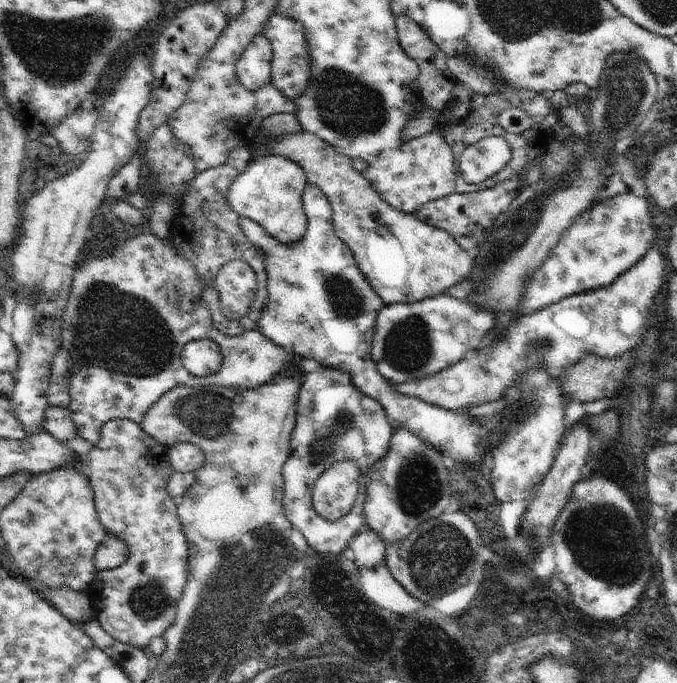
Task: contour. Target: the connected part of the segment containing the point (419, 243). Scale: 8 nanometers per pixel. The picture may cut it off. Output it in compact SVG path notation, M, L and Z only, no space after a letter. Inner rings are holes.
M308 131L286 135L268 146L273 155L286 157L299 164L305 170L309 182L316 184L328 197L333 208L336 234L352 249L359 269L386 305L413 303L423 298L435 297L449 286L466 280L473 267L474 254L464 250L445 230L431 227L420 222L412 213L391 207L380 196L377 188L373 187L373 182L363 172L354 169L349 156L336 152L331 144Z

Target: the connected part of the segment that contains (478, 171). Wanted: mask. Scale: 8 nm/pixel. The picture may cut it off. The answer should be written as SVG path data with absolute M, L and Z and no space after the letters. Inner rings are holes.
M488 135L470 144L460 155L460 175L469 185L477 185L498 174L513 158L509 142L496 135Z

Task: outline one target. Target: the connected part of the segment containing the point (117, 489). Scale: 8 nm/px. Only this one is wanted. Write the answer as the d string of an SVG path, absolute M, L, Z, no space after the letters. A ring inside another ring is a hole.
M114 419L104 424L100 431L100 438L92 445L92 449L88 452L87 457L84 459L86 474L93 490L95 509L100 517L100 522L103 524L103 527L108 535L112 535L115 539L125 541L129 550L127 559L120 566L95 572L87 590L88 598L90 598L90 603L95 617L99 620L101 627L107 633L112 635L112 638L126 644L131 644L132 646L143 650L147 650L147 646L150 644L150 640L152 640L152 638L156 638L156 636L163 636L168 628L174 624L178 601L184 592L188 573L190 572L189 544L177 513L178 500L174 500L167 491L169 478L171 477L171 474L175 472L168 453L168 446L158 442L153 436L146 434L146 432L140 428L138 423L135 423L130 419Z

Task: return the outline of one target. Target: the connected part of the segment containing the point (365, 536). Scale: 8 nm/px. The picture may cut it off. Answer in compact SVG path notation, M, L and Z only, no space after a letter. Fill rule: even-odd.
M365 527L355 534L348 547L353 550L358 570L373 567L385 560L385 542L372 529Z

